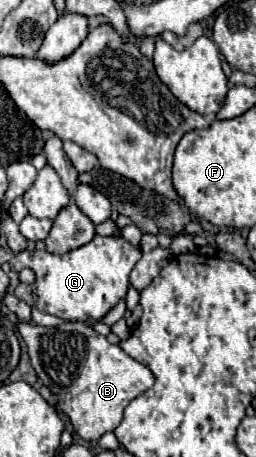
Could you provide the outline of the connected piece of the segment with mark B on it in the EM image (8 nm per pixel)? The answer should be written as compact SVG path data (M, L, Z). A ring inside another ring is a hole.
M23 322L19 324L19 332L29 348L29 358L39 380L57 396L59 410L71 416L71 424L83 440L99 440L105 432L115 430L123 418L123 410L127 408L127 404L139 394L143 394L145 390L149 390L155 382L155 376L147 366L133 360L117 344L107 342L105 336L97 334L85 322L65 322L55 328L45 328L45 326L37 326L31 322Z

